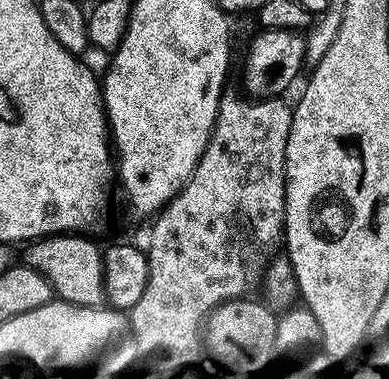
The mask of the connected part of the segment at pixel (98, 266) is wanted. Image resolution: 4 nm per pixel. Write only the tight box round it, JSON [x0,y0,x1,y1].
[24,232,106,309]

